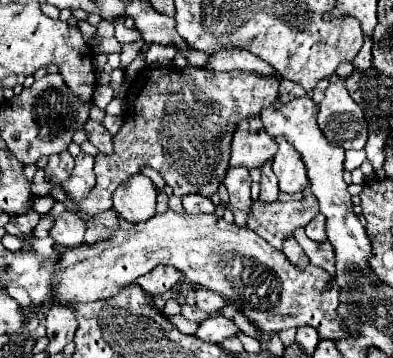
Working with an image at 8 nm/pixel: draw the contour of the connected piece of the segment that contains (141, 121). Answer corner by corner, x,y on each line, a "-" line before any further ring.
185,66
183,70
177,68
145,68
133,80
133,86
127,94
127,116
121,130
113,136
113,154
95,156
95,176
97,184
89,192
87,198
77,202
77,214
95,216
97,212
109,210
113,206
111,196
115,188
127,180
131,174
139,172
141,164
147,164
165,178
165,182
173,188
175,196
183,196
187,192
199,192
203,196
211,196
217,192
219,184
223,182
225,168
229,164
229,148
235,122
247,116
259,116
259,112
271,104
279,94
279,76
263,76
257,72
243,72
243,70
229,70
229,72
211,72
203,68

